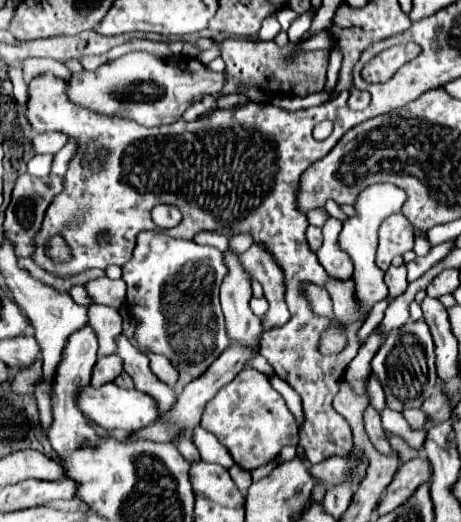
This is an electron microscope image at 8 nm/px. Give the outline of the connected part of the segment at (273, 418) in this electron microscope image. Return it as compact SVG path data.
M244 365L244 369L216 393L214 401L206 405L200 425L214 433L228 449L234 463L246 471L266 465L278 457L282 447L298 443L298 425L286 401L270 385L270 379L250 365Z

